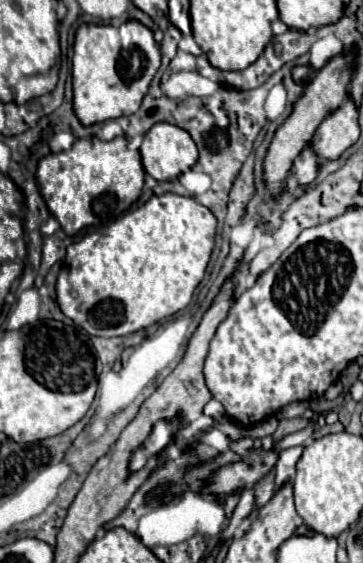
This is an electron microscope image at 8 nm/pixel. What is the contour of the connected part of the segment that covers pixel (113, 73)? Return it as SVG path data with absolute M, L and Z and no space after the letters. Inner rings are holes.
M137 20L121 26L83 24L73 44L73 108L81 124L97 124L139 110L149 82L161 64L161 52L149 28Z

